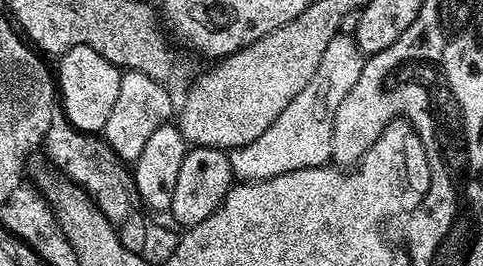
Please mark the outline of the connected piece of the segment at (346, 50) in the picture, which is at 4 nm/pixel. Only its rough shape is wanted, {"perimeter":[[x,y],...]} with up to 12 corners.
{"perimeter":[[332,38],[263,136],[228,151],[238,183],[326,165],[365,56]]}

